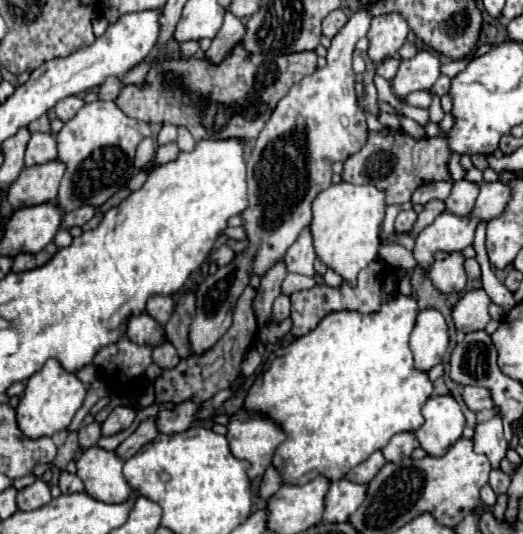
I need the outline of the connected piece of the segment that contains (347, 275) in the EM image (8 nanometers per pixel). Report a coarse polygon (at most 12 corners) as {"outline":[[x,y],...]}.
{"outline":[[340,182],[312,204],[316,256],[352,286],[376,260],[386,192]]}

